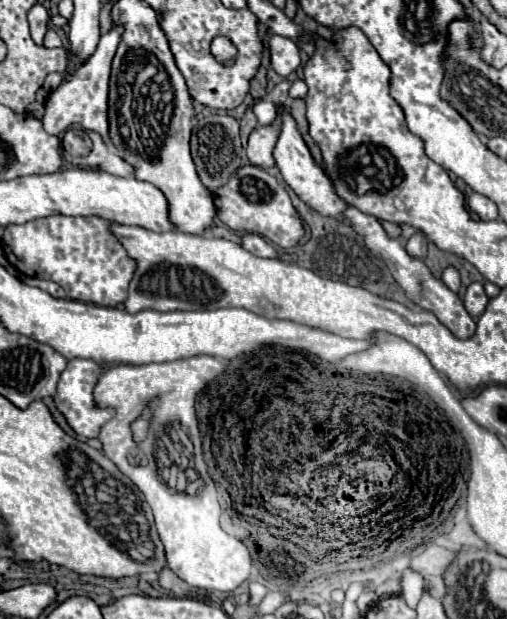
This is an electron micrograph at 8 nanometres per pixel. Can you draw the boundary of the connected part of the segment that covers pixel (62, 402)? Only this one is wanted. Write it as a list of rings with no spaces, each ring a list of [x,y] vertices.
[[[72,359],[72,361],[68,361],[68,367],[62,371],[60,381],[58,381],[58,391],[54,395],[56,407],[66,415],[70,427],[78,435],[82,435],[86,439],[98,437],[100,427],[114,417],[114,411],[112,409],[96,409],[94,407],[92,389],[94,389],[94,385],[96,385],[96,381],[98,381],[98,377],[100,377],[102,371],[104,371],[104,367],[98,365],[98,363],[94,363],[94,361],[88,361],[88,359]]]

